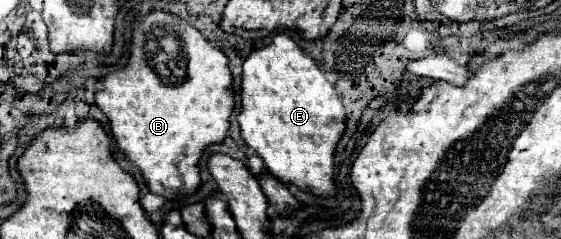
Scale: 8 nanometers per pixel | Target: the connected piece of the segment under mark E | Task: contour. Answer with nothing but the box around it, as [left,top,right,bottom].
[238,34,348,196]

